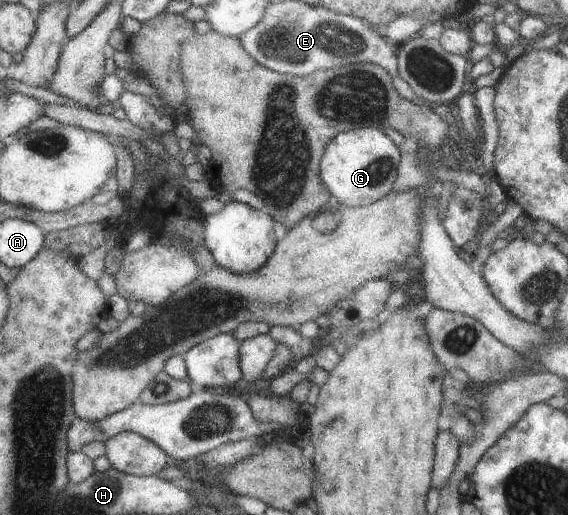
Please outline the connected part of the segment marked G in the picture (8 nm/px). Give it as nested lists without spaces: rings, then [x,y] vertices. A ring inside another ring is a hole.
[[[356,128],[332,138],[320,160],[320,176],[332,199],[345,207],[361,207],[386,196],[394,186],[402,156],[390,136],[383,129]]]

